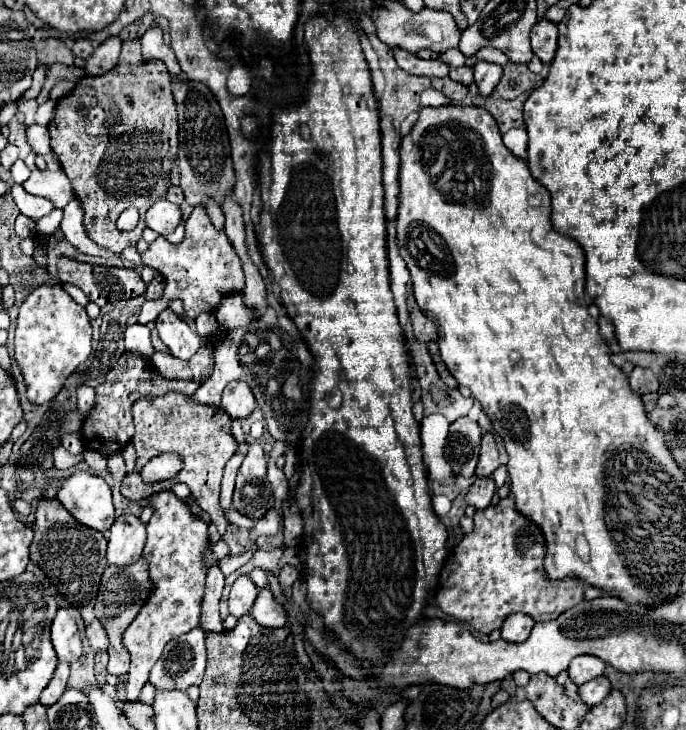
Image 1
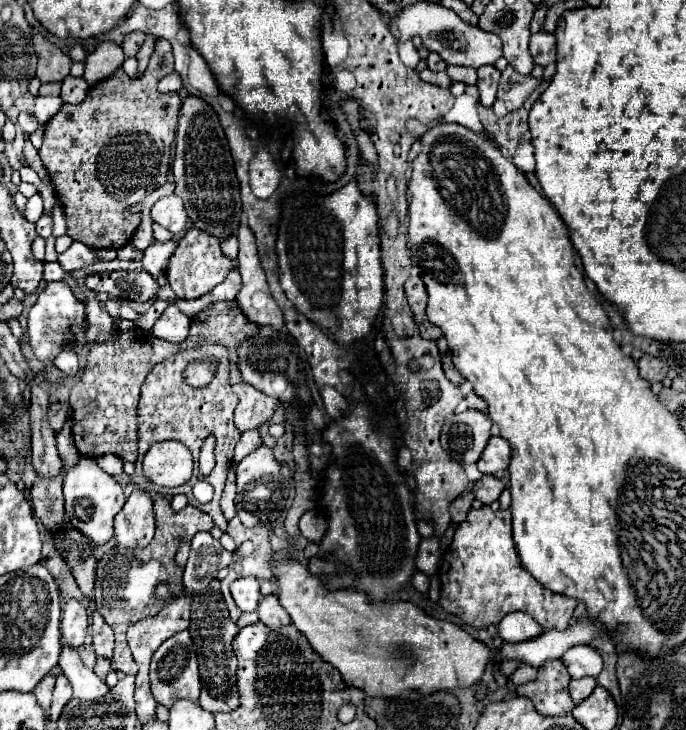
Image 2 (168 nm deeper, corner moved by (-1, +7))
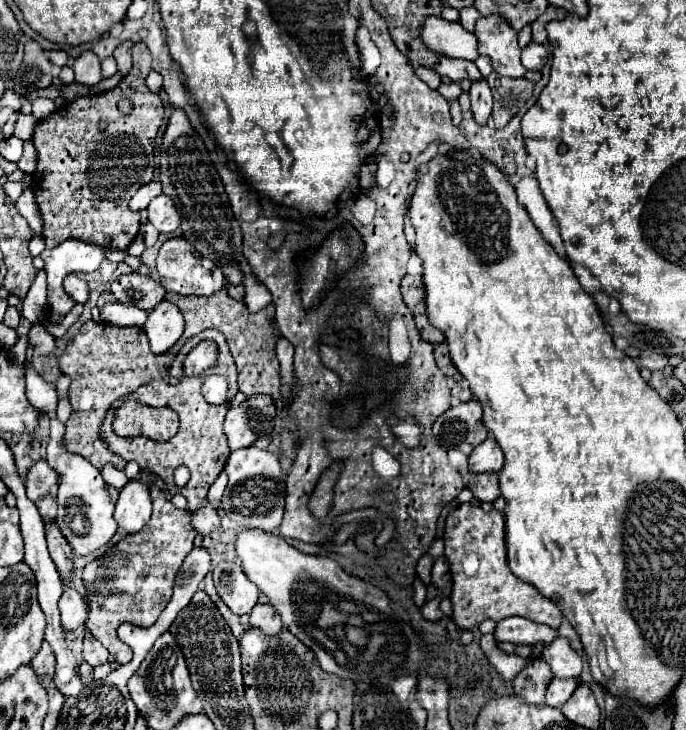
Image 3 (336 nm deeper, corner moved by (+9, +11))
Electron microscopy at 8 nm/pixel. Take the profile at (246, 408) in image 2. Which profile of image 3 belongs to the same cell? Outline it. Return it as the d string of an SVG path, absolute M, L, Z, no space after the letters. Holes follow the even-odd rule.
M236 394L236 398L228 404L224 422L224 434L230 450L250 446L256 438L270 434L274 428L274 416L276 404L270 400L270 396Z

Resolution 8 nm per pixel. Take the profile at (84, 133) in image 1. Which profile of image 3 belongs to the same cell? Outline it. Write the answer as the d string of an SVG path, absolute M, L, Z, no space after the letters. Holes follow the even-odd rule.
M144 42L134 44L132 58L132 72L116 88L102 94L76 98L68 106L58 108L52 116L40 120L34 130L32 142L38 150L38 166L34 172L32 190L36 194L36 204L44 220L42 238L46 242L46 248L56 248L68 238L80 238L90 244L122 250L128 248L128 244L140 230L140 216L132 214L128 202L136 194L136 190L148 184L154 176L154 138L162 124L164 106L158 96L144 84L144 78L152 68L152 54L148 46ZM124 98L132 102L130 114L122 114L118 110L118 102ZM100 120L106 120L106 130L98 128Z

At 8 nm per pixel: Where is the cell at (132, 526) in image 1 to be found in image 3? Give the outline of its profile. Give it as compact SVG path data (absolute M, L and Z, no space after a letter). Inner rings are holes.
M130 480L120 490L120 498L116 502L114 520L118 528L126 530L128 534L138 532L148 524L150 512L152 512L152 504L150 504L148 486L140 480Z

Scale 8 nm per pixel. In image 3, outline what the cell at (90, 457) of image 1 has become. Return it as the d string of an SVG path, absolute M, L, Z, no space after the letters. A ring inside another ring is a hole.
M106 464L106 466L100 470L100 474L102 474L102 478L104 478L110 486L114 486L114 488L118 488L118 490L128 482L126 474L124 474L122 470L118 470L118 468L112 468L112 464Z

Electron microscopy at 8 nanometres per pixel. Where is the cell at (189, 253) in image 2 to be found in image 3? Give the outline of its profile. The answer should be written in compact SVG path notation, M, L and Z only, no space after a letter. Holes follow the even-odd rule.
M172 236L168 238L160 252L158 252L158 260L156 260L156 268L160 274L160 282L166 288L166 292L176 292L176 294L184 294L184 296L210 296L218 290L222 290L224 286L224 274L222 270L212 262L202 258L194 246L190 246L190 242L184 240L184 236Z

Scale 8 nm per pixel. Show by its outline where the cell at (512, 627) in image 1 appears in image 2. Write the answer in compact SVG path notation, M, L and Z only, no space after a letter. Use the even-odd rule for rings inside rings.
M512 612L500 622L500 636L504 642L516 644L516 642L526 642L534 640L544 632L544 628L532 620L526 612Z

